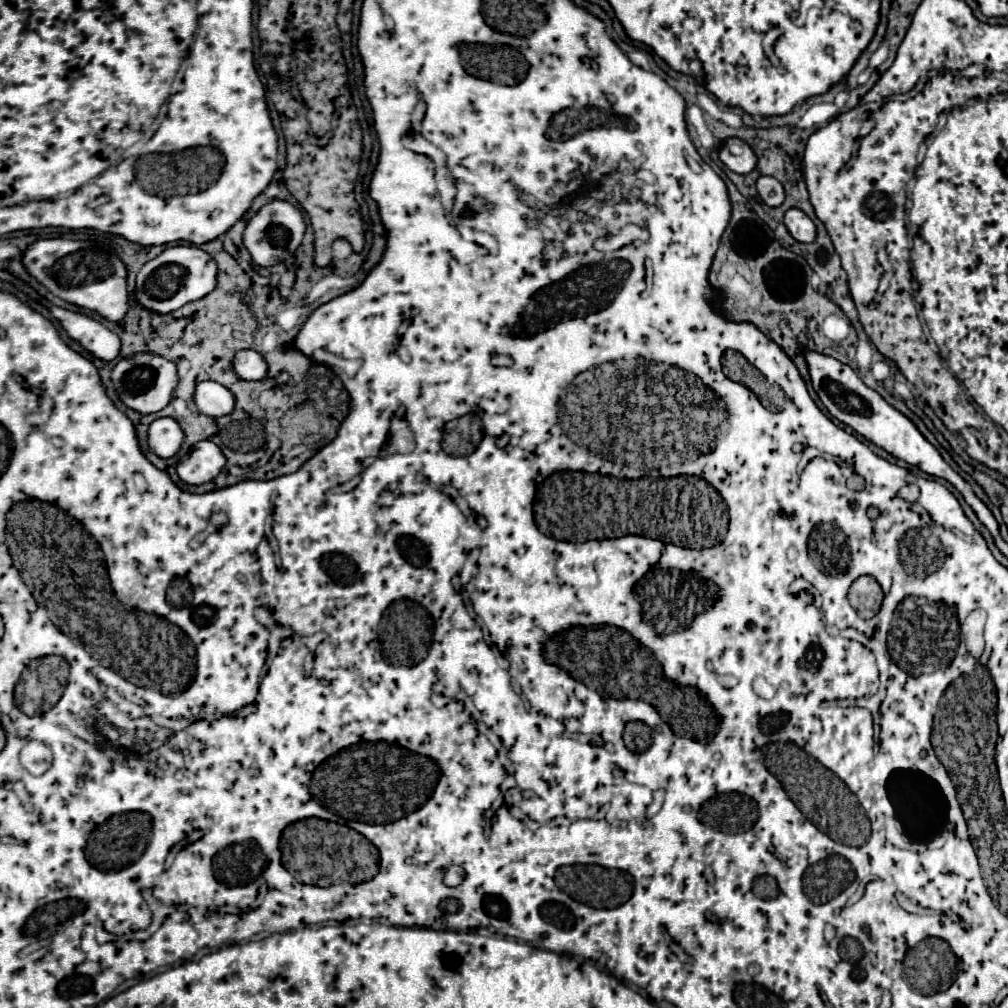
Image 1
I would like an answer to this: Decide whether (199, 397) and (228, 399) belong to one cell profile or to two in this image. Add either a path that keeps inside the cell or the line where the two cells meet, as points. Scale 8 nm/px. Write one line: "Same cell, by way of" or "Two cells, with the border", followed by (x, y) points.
Same cell, by way of (213, 398)

